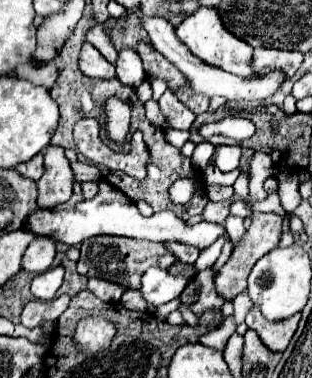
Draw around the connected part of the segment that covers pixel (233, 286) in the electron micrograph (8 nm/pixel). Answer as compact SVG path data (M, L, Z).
M255 211L255 213L251 215L251 227L247 229L243 241L235 245L231 259L221 267L221 271L219 271L217 277L215 277L215 287L217 287L217 293L219 293L219 295L223 295L223 297L229 301L229 299L235 299L235 297L247 287L247 275L249 275L251 267L253 267L265 253L269 253L271 249L277 247L279 237L281 237L281 221L283 221L283 219L281 219L279 215L275 215L275 213L257 213L257 211Z

